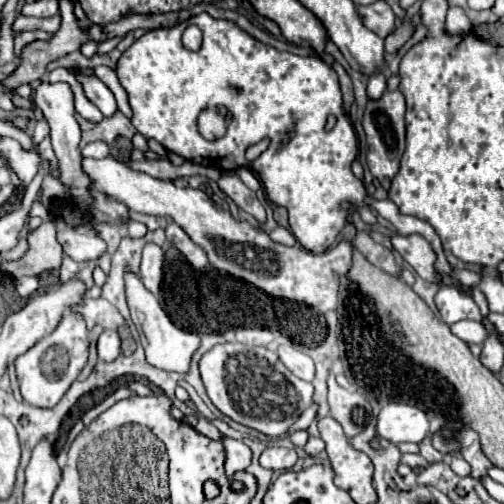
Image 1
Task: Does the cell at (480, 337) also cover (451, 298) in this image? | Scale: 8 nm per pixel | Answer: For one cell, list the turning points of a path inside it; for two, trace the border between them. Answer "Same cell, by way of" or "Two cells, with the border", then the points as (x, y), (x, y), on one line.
Two cells, with the border (450, 326), (452, 326), (454, 323), (457, 323), (458, 321), (463, 320), (474, 320), (481, 322)

